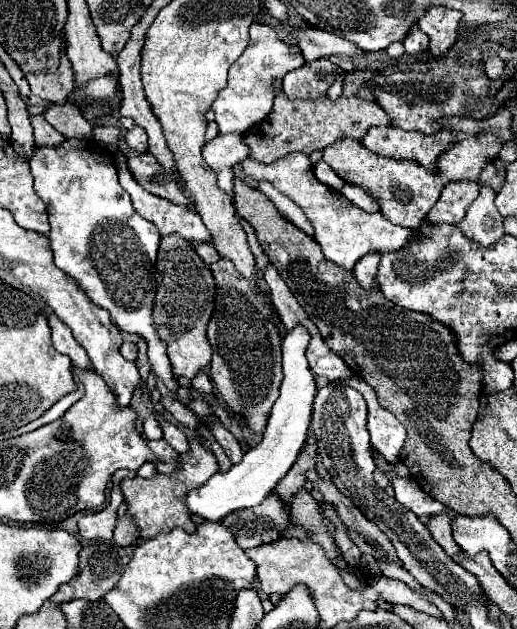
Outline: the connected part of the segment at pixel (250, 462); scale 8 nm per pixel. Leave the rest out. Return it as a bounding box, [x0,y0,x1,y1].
[187,325,317,521]

